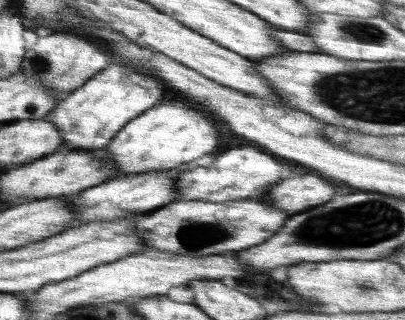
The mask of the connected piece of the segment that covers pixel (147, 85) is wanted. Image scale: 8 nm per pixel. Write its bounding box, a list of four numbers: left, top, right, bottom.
[44,63,164,149]

